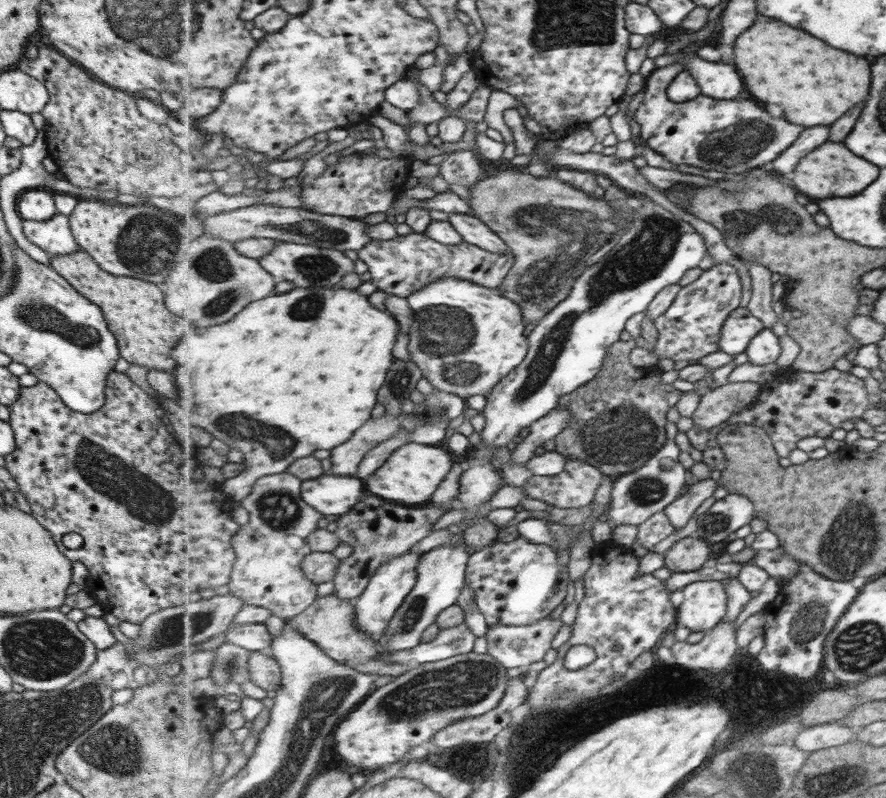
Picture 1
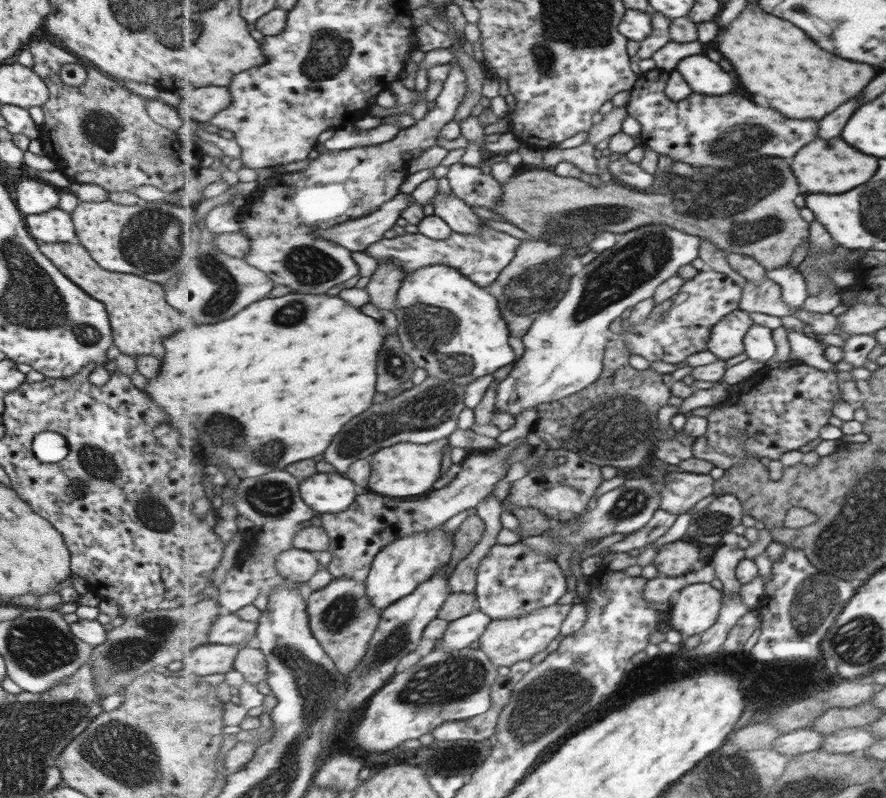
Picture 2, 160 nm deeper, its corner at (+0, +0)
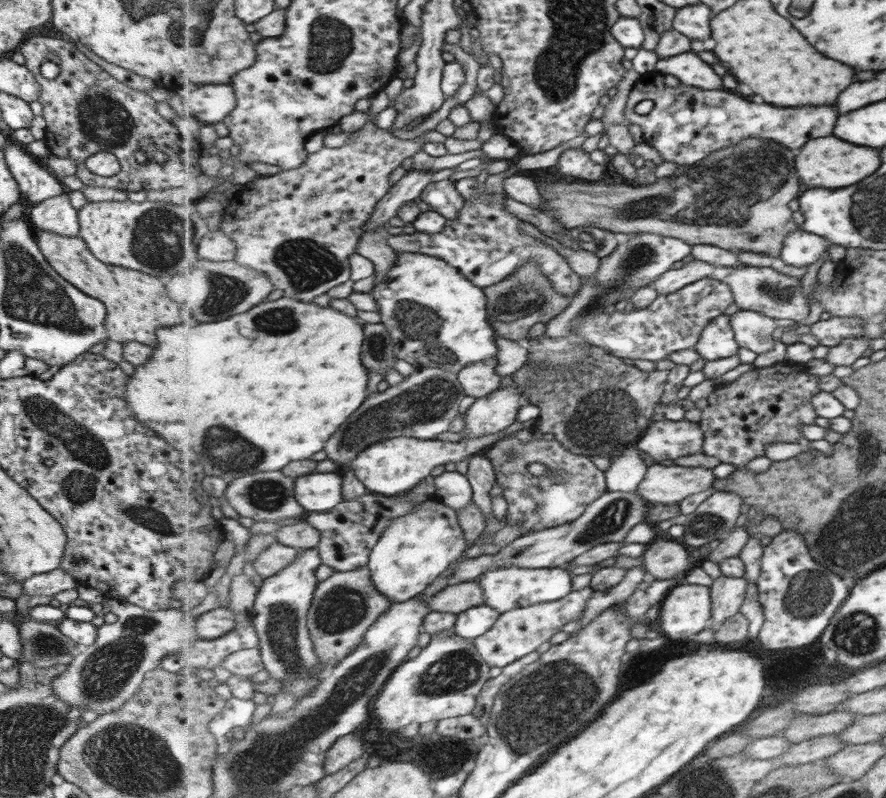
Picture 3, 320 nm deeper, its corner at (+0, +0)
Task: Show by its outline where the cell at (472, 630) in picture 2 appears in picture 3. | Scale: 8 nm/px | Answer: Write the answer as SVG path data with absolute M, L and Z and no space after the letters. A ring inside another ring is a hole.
M480 605L459 614L453 629L459 636L475 641L478 637L489 632L500 617L499 610L495 610L491 606Z

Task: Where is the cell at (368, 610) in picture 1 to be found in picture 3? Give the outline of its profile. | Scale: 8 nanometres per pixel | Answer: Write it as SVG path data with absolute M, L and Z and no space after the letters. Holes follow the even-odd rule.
M429 501L389 524L370 554L368 568L379 592L393 602L405 602L435 582L435 578L439 578L453 562L457 562L465 550L467 538L463 536L458 512L443 502Z

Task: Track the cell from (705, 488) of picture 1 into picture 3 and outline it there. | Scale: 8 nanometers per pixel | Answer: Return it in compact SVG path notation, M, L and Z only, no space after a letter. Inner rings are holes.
M656 462L648 468L637 492L649 503L679 505L716 481L712 469Z

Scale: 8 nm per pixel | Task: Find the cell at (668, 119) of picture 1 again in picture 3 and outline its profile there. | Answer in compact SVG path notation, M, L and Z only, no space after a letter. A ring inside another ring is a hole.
M657 71L649 72L640 77L630 95L625 116L630 123L639 125L642 130L643 142L654 147L665 161L674 162L677 165L700 164L707 155L713 151L735 146L739 142L745 142L751 138L769 138L779 144L785 144L789 148L801 148L813 138L831 136L833 128L837 124L839 108L837 106L807 106L807 108L777 108L771 104L755 104L745 100L743 96L731 96L731 92L721 90L707 90L695 87L669 88L665 86L665 76ZM643 100L650 100L654 108L648 114L637 114L635 106Z

